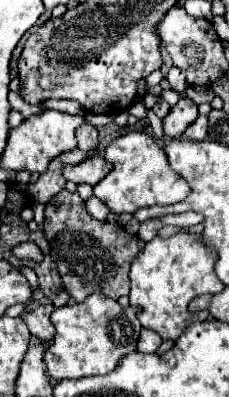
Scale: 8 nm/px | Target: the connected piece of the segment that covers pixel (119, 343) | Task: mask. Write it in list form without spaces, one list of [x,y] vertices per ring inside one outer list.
[[[100,293],[86,297],[82,303],[70,303],[56,309],[52,313],[52,325],[56,327],[56,335],[44,353],[44,363],[48,375],[56,381],[106,375],[114,371],[126,353],[136,351],[142,329],[136,309],[124,309],[118,301]]]

